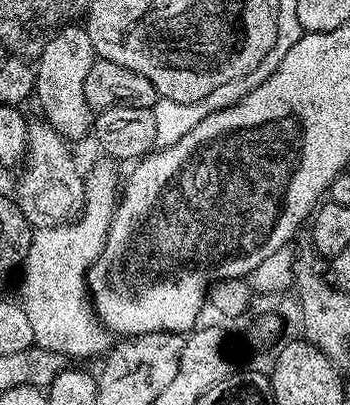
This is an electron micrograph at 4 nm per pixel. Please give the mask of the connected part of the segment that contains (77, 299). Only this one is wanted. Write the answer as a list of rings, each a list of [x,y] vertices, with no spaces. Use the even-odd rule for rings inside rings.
[[[107,156],[100,158],[89,171],[85,171],[83,177],[86,198],[82,211],[84,220],[35,229],[20,268],[22,281],[18,284],[16,300],[31,323],[35,345],[69,359],[103,355],[112,344],[111,333],[94,315],[86,290],[86,272],[106,243],[120,184],[117,163]]]

